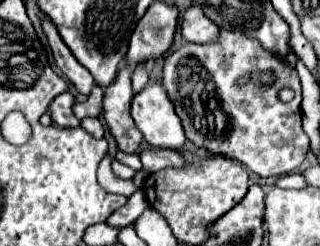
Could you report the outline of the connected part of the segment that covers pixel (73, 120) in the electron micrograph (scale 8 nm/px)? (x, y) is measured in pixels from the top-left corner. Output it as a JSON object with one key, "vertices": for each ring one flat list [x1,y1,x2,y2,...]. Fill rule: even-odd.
{"vertices":[[64,92,64,94,54,98,54,102,50,106,50,116,52,116,56,126,62,126,62,128,76,128,76,126,80,126,80,120,72,112,74,104,76,104,76,98,74,98,72,92]]}

